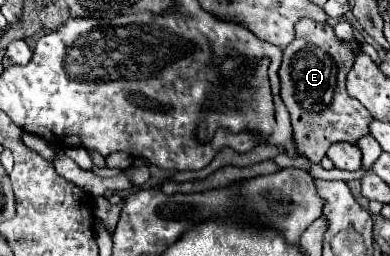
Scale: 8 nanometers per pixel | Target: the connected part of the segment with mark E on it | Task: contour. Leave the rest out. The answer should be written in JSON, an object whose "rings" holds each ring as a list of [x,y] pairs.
{"rings":[[[300,19],[294,25],[296,37],[284,47],[280,65],[282,99],[290,111],[296,149],[312,163],[320,163],[326,149],[336,141],[356,143],[358,137],[368,133],[372,115],[362,103],[346,93],[346,75],[352,69],[358,49],[346,49],[334,35],[328,23]]]}

